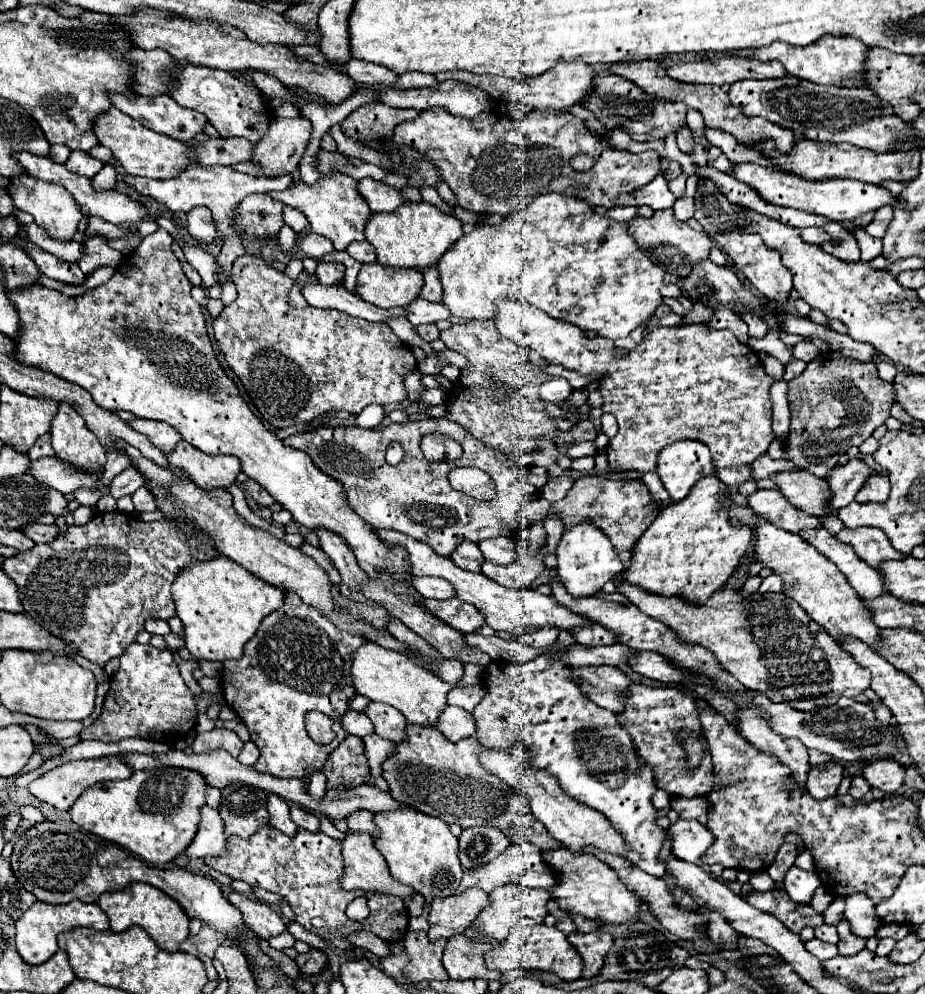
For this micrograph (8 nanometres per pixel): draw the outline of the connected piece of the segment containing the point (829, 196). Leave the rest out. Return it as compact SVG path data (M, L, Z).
M739 163L733 171L733 177L747 183L751 189L755 189L765 201L773 203L773 205L781 205L781 207L795 207L807 213L815 213L815 215L823 215L827 219L833 221L853 221L857 217L861 217L863 213L871 213L877 211L881 207L907 207L907 203L895 195L891 195L891 191L887 191L881 185L871 185L871 183L863 183L863 181L849 181L849 179L825 179L825 181L809 181L797 175L789 175L783 171L775 171L769 167L761 167L761 165L753 165L753 163Z

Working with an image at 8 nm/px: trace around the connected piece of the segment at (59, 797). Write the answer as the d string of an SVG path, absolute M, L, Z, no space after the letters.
M111 755L111 757L101 757L101 759L87 759L87 761L71 761L71 763L65 763L61 767L55 767L51 769L49 773L37 777L35 781L29 783L29 791L57 807L57 809L69 809L83 791L87 791L89 787L93 787L95 783L101 783L101 781L111 781L111 779L127 779L133 771L129 767L125 767L125 763L121 763L121 755Z

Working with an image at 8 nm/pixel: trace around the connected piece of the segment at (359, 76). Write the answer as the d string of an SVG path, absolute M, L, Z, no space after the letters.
M349 59L345 69L347 69L347 75L359 85L373 85L373 83L393 85L397 81L397 75L393 75L391 69L369 61L361 61L361 59Z

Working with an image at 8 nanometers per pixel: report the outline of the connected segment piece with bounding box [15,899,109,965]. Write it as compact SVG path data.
M35 901L29 911L25 911L17 921L17 951L23 957L25 963L29 965L41 965L45 963L49 957L53 957L53 953L59 949L57 947L57 935L63 931L69 931L73 927L91 927L97 931L107 931L109 929L109 919L107 915L99 909L97 903L83 903L83 901L71 901L67 905L49 905L43 901Z

